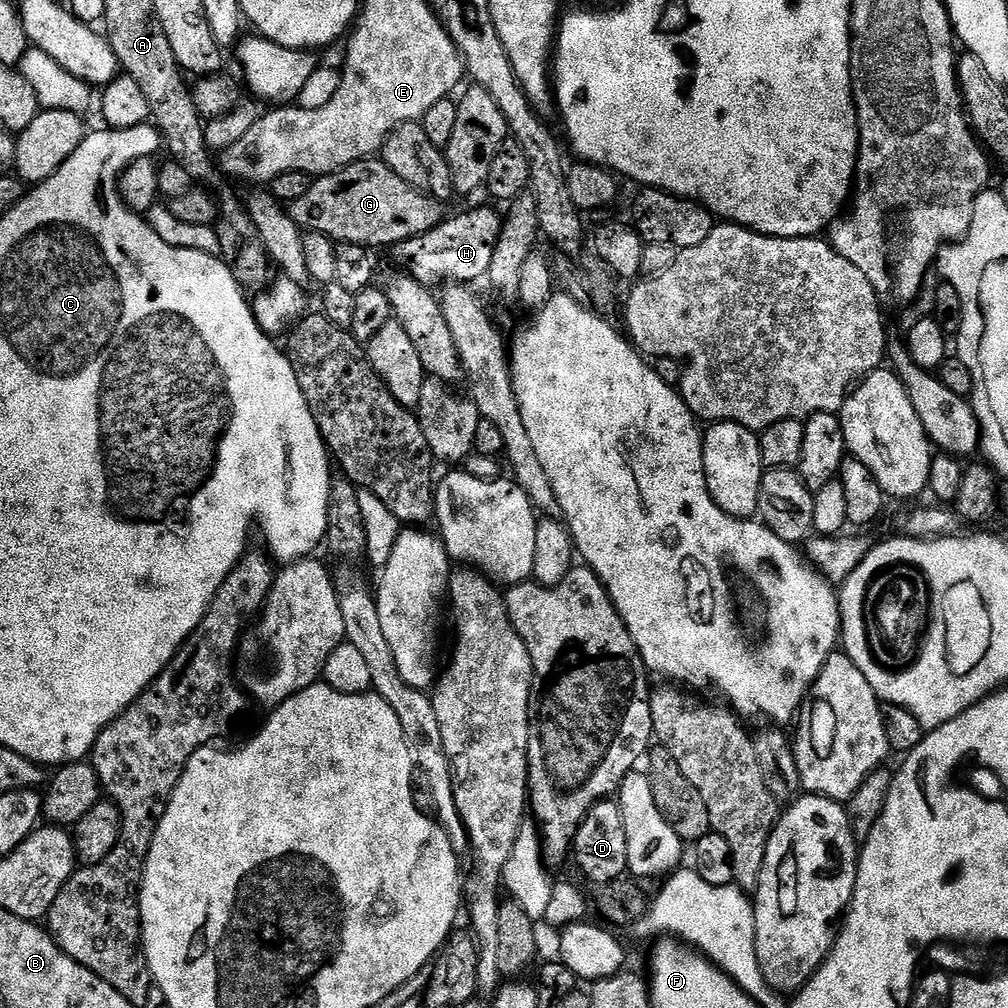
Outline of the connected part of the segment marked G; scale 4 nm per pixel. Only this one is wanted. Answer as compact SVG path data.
M369 158L340 168L328 176L313 179L306 194L302 194L302 198L290 205L290 215L293 222L304 232L321 232L337 242L365 244L367 248L376 250L379 249L379 244L391 246L412 236L420 236L431 228L437 228L446 216L446 212L440 208L443 207L431 196L402 182L402 178L398 178L398 174L394 174L394 170L390 170L390 166L386 166L383 159Z

